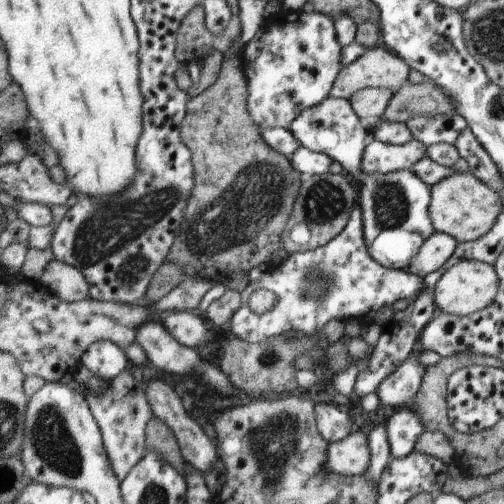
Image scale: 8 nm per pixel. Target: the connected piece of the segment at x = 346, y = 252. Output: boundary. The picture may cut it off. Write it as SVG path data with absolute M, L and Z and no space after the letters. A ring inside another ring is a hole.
M359 207L354 208L347 227L330 243L323 247L292 253L283 262L276 262L268 267L257 281L250 281L240 293L240 308L231 316L229 324L234 336L249 343L259 343L278 335L291 337L311 337L323 330L329 320L357 320L361 328L374 323L375 315L383 306L391 307L397 300L413 301L425 288L423 277L416 276L403 269L387 269L379 265L368 254L363 239L362 213ZM265 289L275 295L275 304L264 314L254 314L249 310L248 299L252 292Z

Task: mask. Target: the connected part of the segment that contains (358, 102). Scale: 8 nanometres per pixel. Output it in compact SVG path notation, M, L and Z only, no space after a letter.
M363 88L355 92L348 102L353 113L363 122L370 122L381 117L393 92L386 88Z

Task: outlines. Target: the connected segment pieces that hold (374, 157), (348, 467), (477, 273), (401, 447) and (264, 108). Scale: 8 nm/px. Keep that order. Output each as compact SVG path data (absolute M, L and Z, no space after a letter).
M367 139L362 151L360 161L360 172L365 175L386 174L399 170L411 171L413 166L426 154L427 147L421 142L413 139L403 145L391 145Z
M360 428L342 440L329 442L326 452L326 474L353 477L361 475L369 467L370 452L367 436Z
M464 259L440 272L441 276L436 280L432 298L436 310L442 313L471 315L489 306L498 291L497 272L493 266L480 261Z
M409 406L388 412L388 417L384 424L384 432L390 457L410 455L414 451L416 440L424 430L419 416Z
M280 9L276 14L269 16L255 31L252 40L247 42L237 55L249 87L246 108L249 109L249 114L259 130L274 127L288 130L290 124L303 111L329 96L330 88L339 72L339 42L335 42L331 18L319 12L305 13L302 9Z

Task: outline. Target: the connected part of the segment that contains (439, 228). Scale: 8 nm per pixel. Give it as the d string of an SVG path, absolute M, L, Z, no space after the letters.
M451 172L439 184L433 184L429 188L429 216L434 232L447 234L456 243L473 241L485 235L501 212L502 202L499 193L467 172Z

